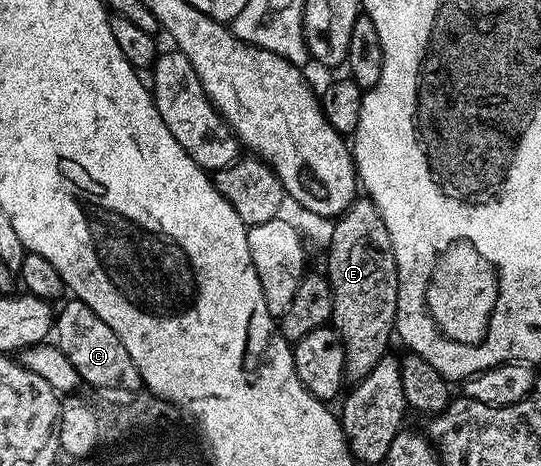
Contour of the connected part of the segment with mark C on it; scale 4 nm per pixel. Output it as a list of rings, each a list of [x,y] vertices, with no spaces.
[[[69,299],[55,317],[55,344],[57,348],[71,359],[75,371],[82,382],[92,388],[115,388],[140,390],[143,382],[135,363],[131,363],[131,355],[127,355],[127,347],[119,343],[119,335],[87,307],[87,303]]]

